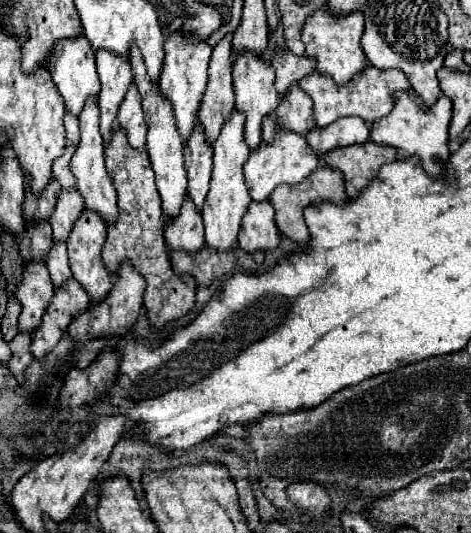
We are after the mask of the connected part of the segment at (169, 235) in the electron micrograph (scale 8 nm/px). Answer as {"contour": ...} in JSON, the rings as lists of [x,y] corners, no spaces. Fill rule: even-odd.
{"contour":[[[185,200],[181,206],[181,214],[167,224],[165,242],[171,252],[197,254],[201,252],[201,248],[205,248],[203,220],[191,200]]]}

